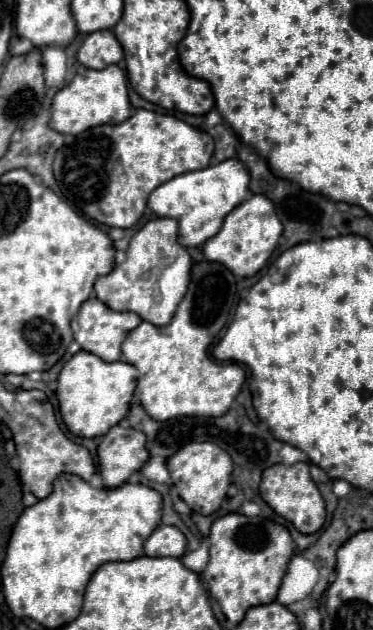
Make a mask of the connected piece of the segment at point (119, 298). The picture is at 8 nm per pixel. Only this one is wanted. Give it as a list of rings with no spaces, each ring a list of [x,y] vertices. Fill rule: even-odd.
[[[155,218],[155,220],[149,220],[131,238],[129,248],[127,248],[127,260],[123,264],[115,266],[107,276],[97,278],[97,282],[95,282],[95,296],[103,304],[107,304],[111,310],[135,312],[145,322],[151,322],[155,326],[167,326],[167,322],[171,322],[171,318],[175,316],[175,310],[177,310],[183,294],[187,294],[187,276],[191,278],[191,256],[179,244],[177,234],[179,234],[177,232],[177,222],[173,218]]]

